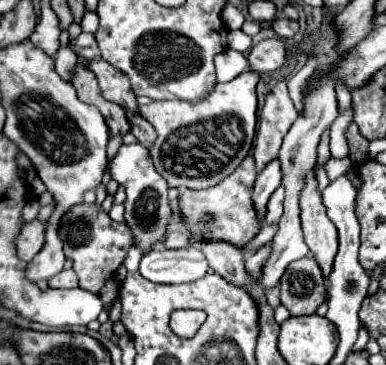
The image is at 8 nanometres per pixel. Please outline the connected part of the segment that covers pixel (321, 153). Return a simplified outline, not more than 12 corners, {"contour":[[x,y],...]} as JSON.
{"contour":[[324,130],[318,144],[318,160],[314,166],[314,174],[326,164],[330,158],[328,150],[328,134]]}

